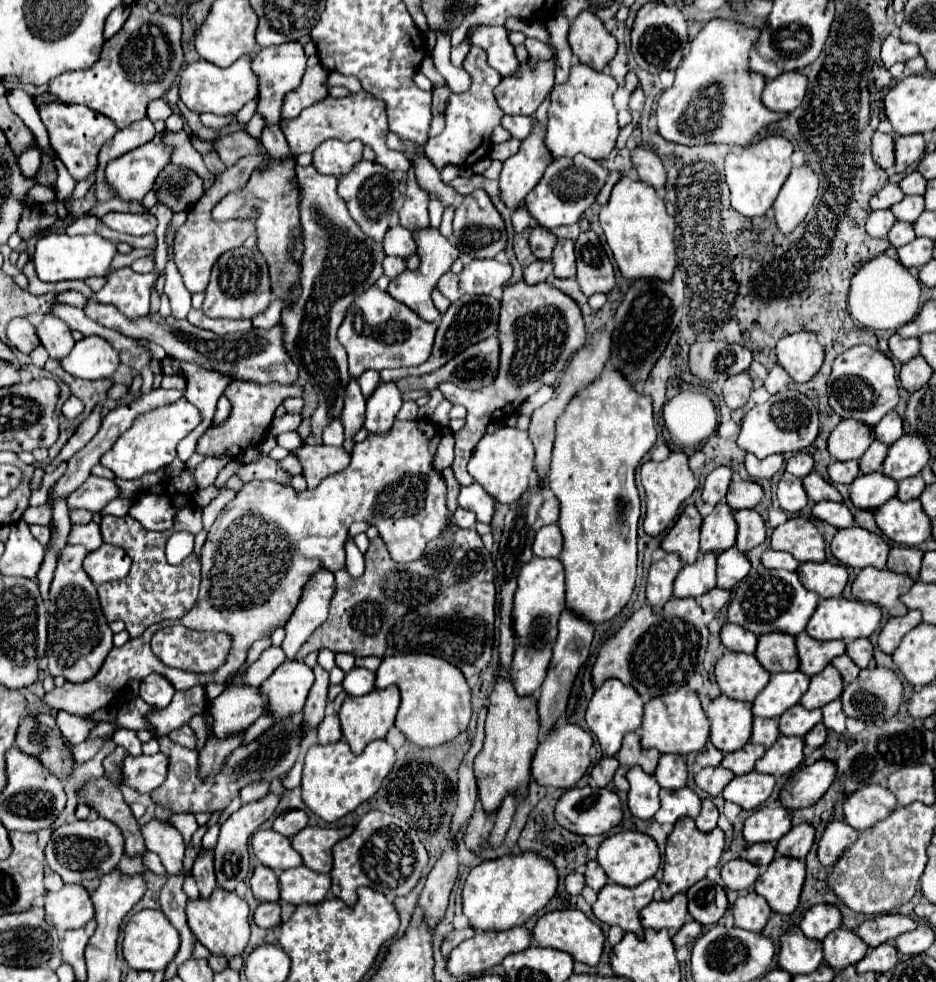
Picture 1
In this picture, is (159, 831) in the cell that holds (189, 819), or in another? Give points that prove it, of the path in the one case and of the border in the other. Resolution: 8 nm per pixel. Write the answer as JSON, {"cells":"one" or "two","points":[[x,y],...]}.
{"cells":"two","points":[[167,821],[168,823],[170,823],[171,826],[174,826],[181,833],[181,836],[184,838],[184,841],[186,843]]}

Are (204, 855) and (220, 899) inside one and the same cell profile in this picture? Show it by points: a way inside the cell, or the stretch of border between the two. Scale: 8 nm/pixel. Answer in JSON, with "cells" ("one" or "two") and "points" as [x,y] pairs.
{"cells":"two","points":[[200,895],[203,898],[208,898],[218,885]]}

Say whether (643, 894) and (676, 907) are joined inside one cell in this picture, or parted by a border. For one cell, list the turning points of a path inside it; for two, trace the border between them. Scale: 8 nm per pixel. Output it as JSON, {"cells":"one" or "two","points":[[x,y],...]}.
{"cells":"two","points":[[644,929],[639,918],[641,910],[645,908],[645,906],[648,906],[649,902],[652,902],[654,900]]}

